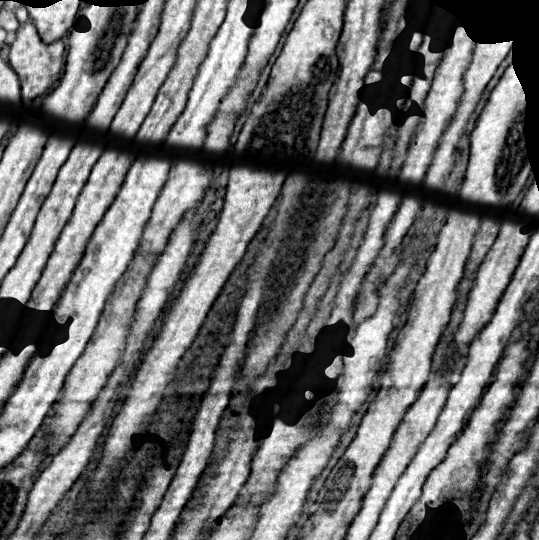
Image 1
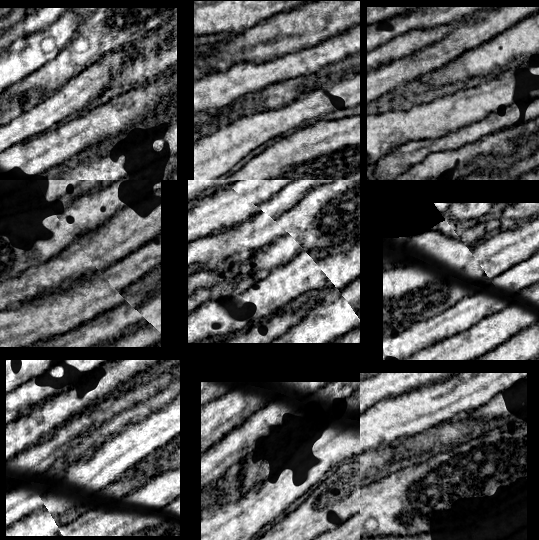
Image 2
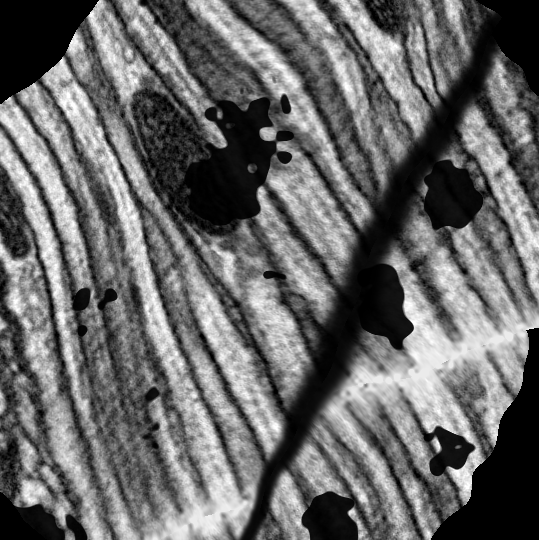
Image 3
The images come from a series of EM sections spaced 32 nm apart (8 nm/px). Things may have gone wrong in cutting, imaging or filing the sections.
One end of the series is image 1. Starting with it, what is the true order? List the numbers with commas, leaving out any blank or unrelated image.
1, 2, 3

